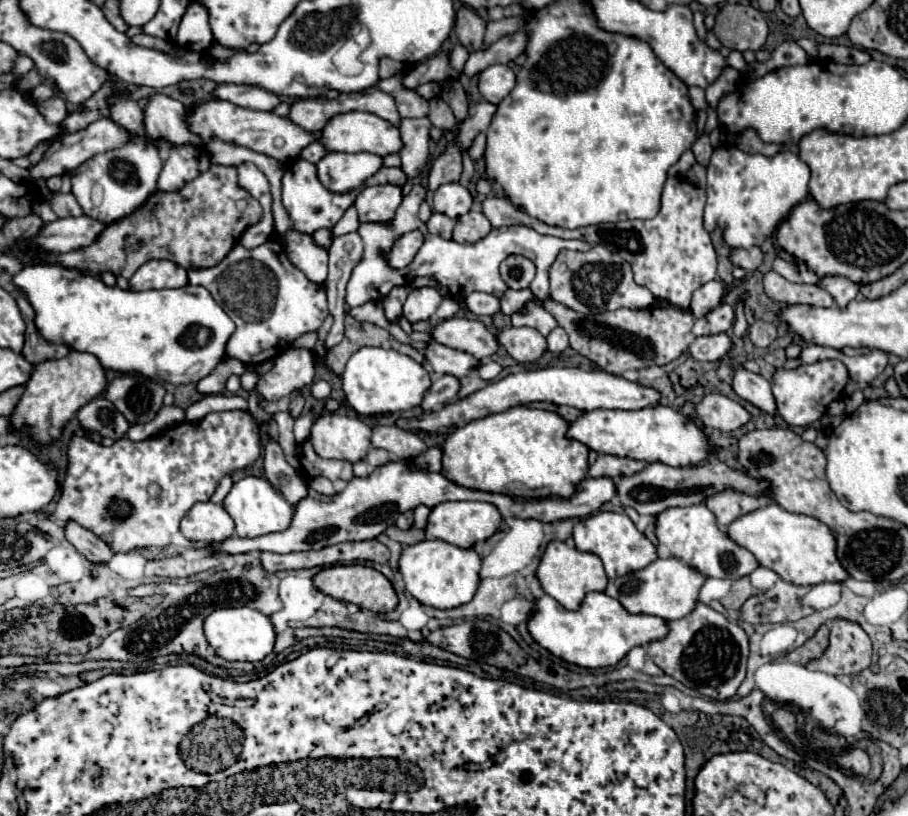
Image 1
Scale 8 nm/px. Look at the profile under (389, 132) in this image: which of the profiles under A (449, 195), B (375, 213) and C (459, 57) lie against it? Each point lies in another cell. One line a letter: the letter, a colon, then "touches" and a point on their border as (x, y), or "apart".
A: apart
B: apart
C: apart

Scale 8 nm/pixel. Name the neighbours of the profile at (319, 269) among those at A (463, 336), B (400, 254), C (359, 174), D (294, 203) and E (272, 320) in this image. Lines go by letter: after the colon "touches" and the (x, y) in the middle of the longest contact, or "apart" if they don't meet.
A: apart
B: apart
C: apart
D: touches (301, 230)
E: touches (296, 266)

